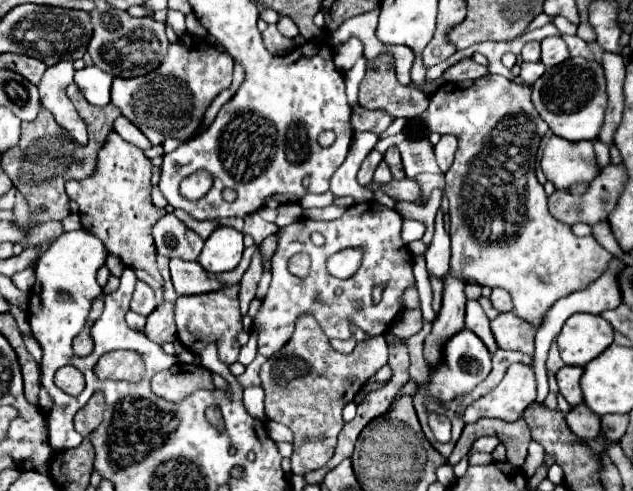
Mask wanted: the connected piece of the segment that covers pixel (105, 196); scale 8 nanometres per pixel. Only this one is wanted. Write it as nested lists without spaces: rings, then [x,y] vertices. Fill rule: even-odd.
[[[111,132],[105,148],[99,152],[95,174],[85,180],[69,180],[65,184],[67,196],[79,204],[81,224],[87,232],[97,236],[109,254],[115,254],[129,268],[141,268],[153,278],[161,280],[155,258],[157,250],[153,244],[151,228],[155,222],[165,216],[165,210],[153,206],[151,202],[151,162],[145,158],[143,150],[133,148],[133,144],[121,140]],[[139,210],[155,210],[155,214],[141,214]]]

